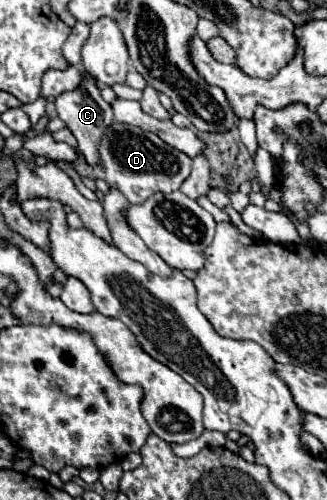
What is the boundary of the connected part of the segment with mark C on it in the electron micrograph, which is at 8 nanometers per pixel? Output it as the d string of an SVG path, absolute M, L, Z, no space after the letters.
M85 73L85 83L81 83L81 87L73 89L73 91L65 91L65 95L59 95L55 99L55 107L59 117L67 123L67 127L73 131L73 135L77 137L77 149L85 155L85 159L95 165L99 161L97 155L97 141L99 137L105 133L105 129L111 125L113 121L113 111L111 105L103 101L101 97L101 89L97 79L93 79L93 75Z

